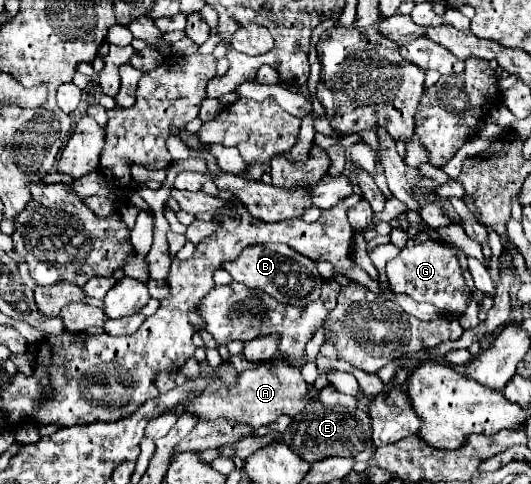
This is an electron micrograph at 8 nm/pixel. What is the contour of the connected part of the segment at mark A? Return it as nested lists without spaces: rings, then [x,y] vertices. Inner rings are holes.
[[[280,358],[270,360],[270,364],[272,370],[266,368],[266,364],[258,364],[258,368],[248,368],[240,372],[234,384],[224,384],[222,380],[216,380],[204,390],[194,392],[186,404],[186,412],[198,416],[204,422],[226,418],[234,424],[250,426],[252,430],[274,422],[280,414],[288,414],[294,418],[306,406],[302,402],[302,396],[308,392],[310,386],[302,380],[298,364],[282,362]]]

